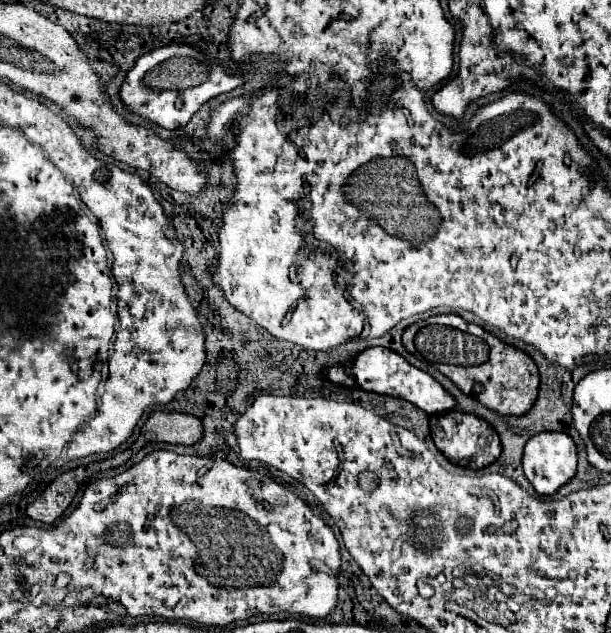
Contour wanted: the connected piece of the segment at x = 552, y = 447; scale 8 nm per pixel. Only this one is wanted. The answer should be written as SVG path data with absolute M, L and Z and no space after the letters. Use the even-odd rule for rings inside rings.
M542 432L530 438L530 442L526 442L524 446L524 474L538 494L554 494L562 484L566 484L576 474L576 464L576 446L566 432Z

